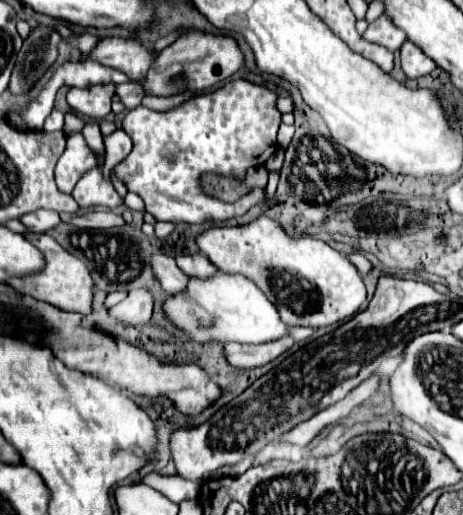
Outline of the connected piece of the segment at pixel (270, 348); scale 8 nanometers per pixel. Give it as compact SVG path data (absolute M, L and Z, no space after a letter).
M279 339L271 343L261 343L261 345L243 345L243 343L223 343L223 355L227 363L231 363L237 369L255 369L271 363L279 355L283 355L289 347L293 347L293 339Z

